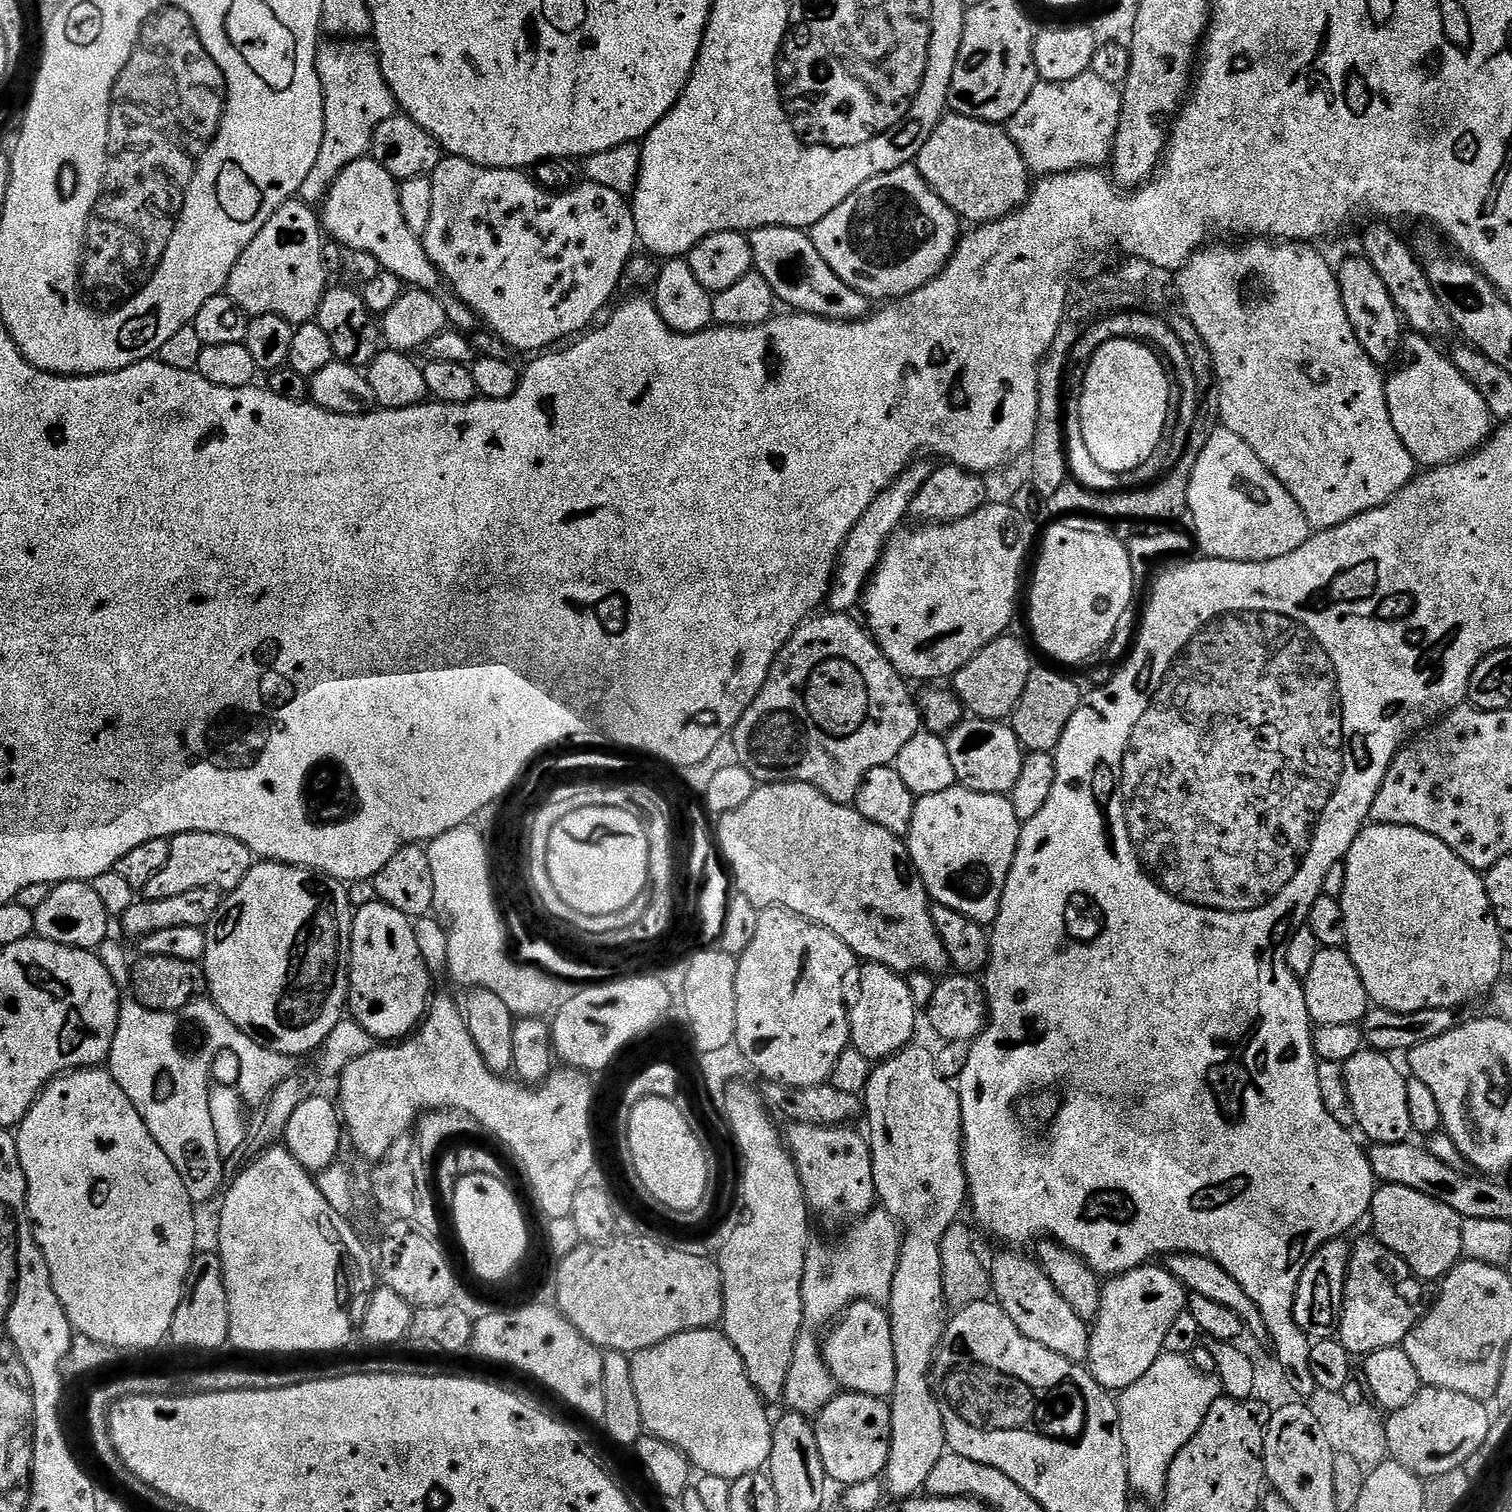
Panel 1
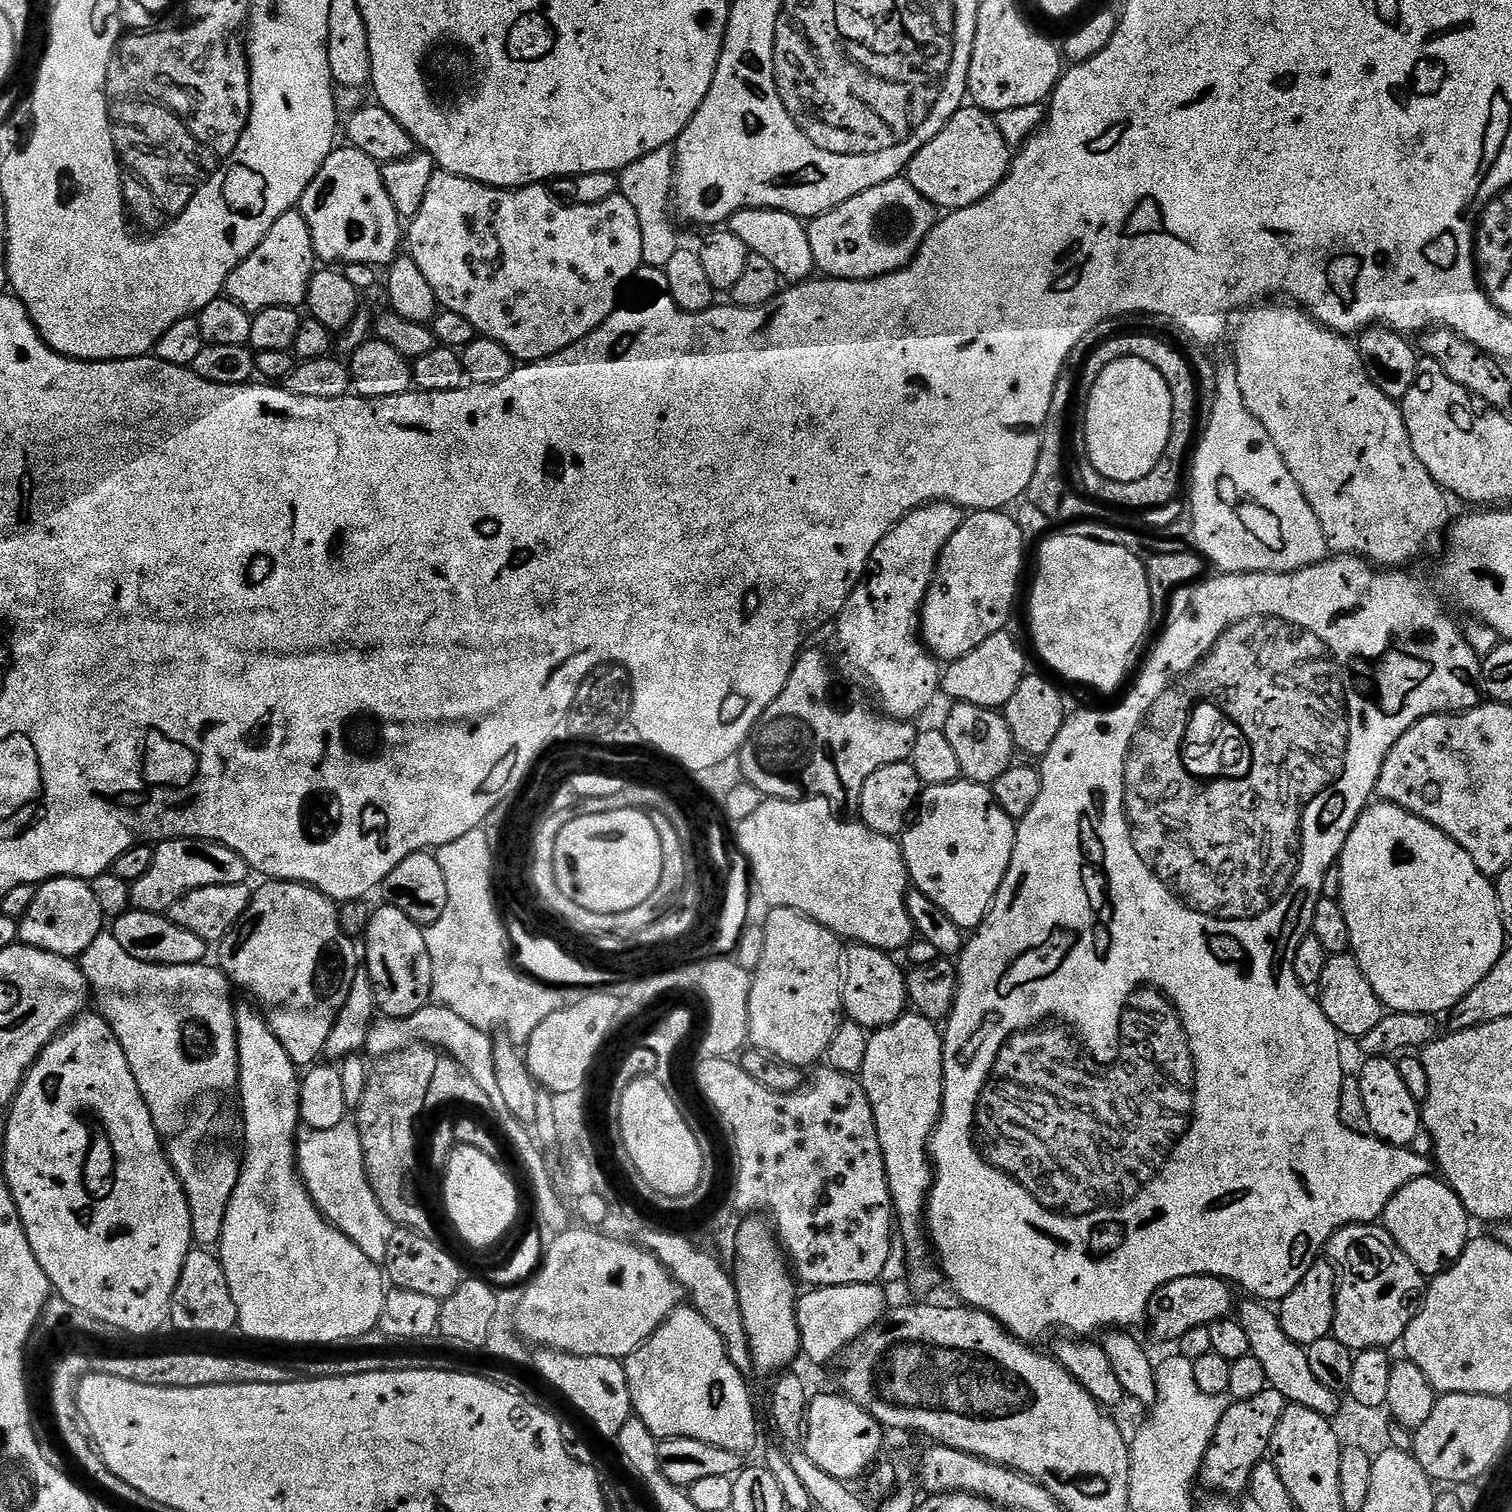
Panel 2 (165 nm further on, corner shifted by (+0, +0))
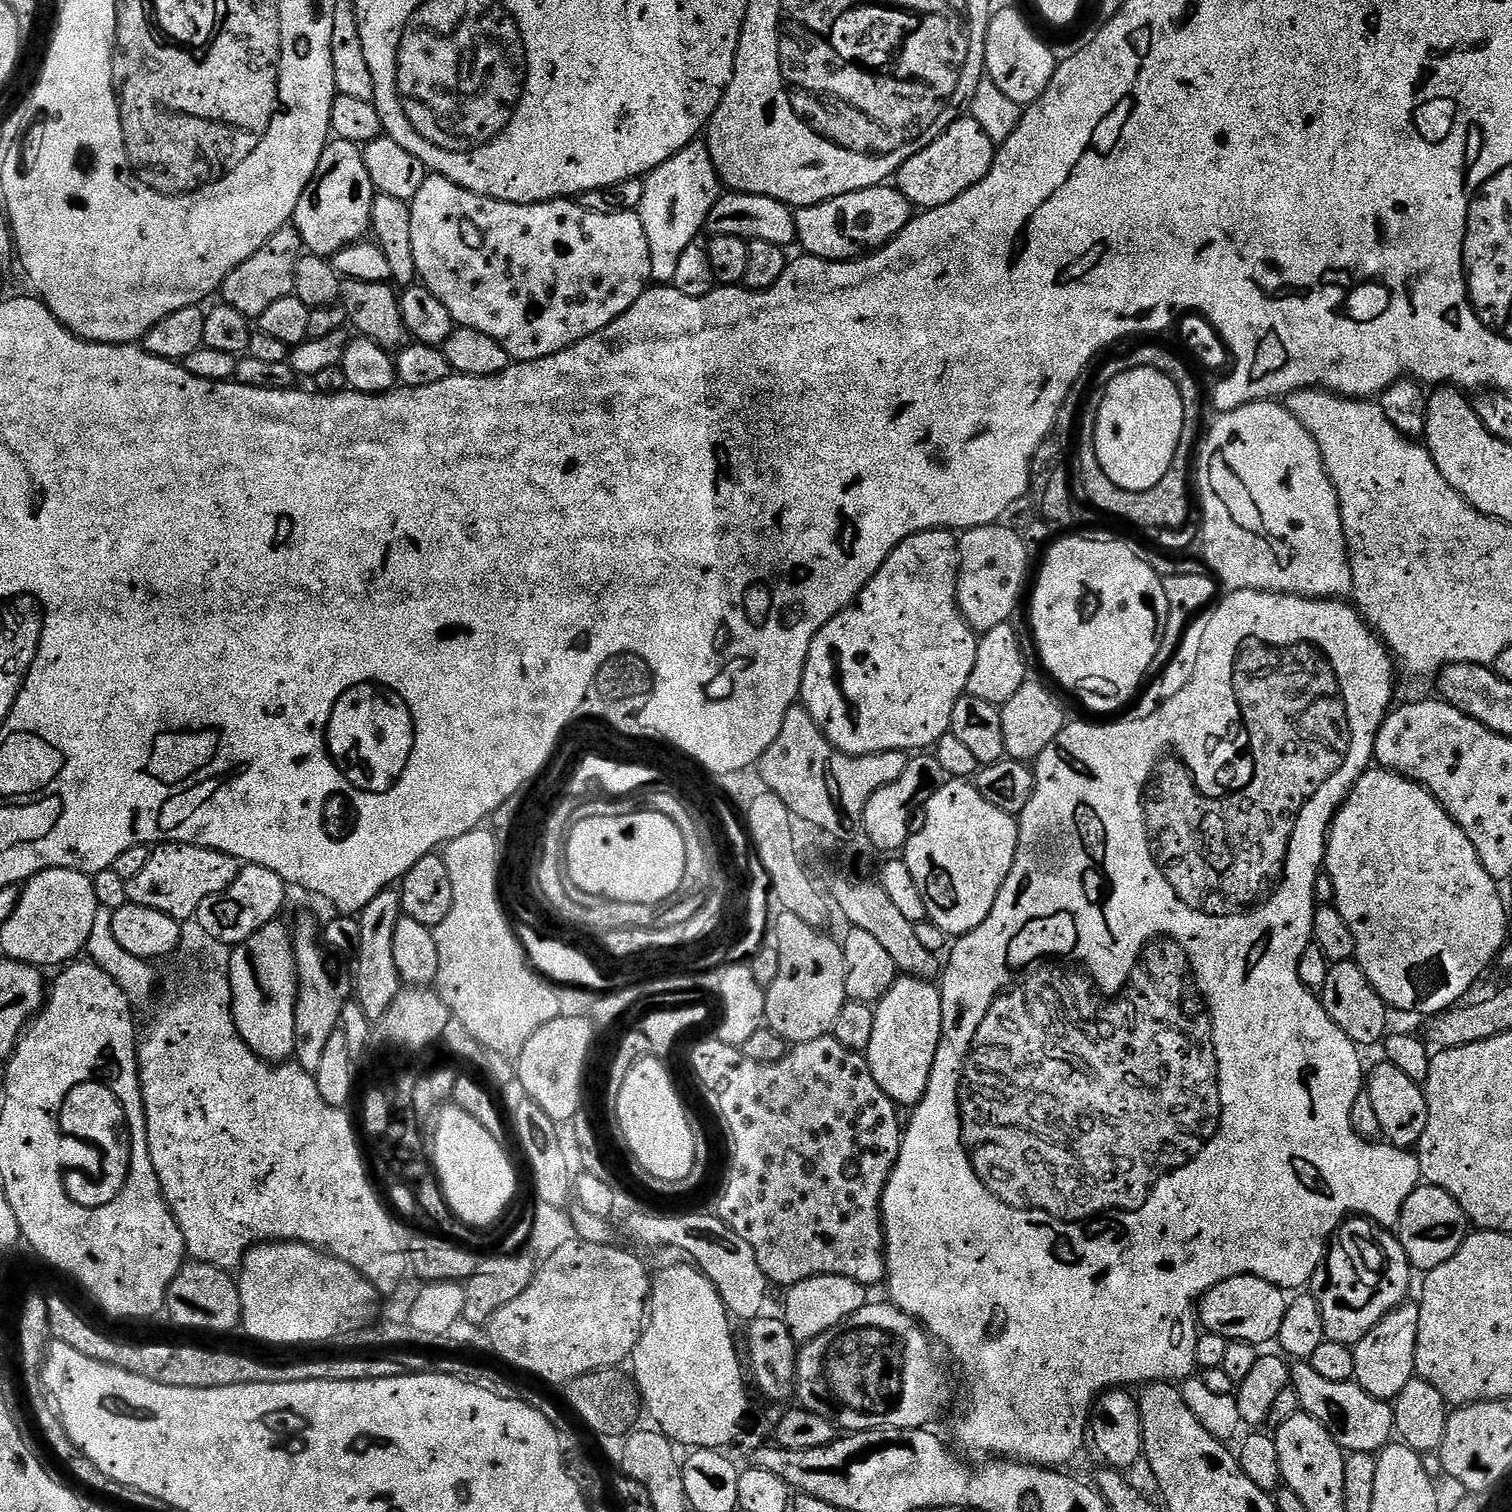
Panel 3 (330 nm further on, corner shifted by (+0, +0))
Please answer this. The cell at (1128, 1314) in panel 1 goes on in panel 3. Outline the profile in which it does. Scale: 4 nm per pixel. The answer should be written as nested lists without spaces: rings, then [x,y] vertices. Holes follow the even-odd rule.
[[[1235,1276],[1234,1278],[1226,1278],[1222,1282],[1218,1282],[1218,1286],[1214,1286],[1208,1292],[1205,1292],[1198,1301],[1198,1320],[1202,1325],[1205,1333],[1221,1336],[1223,1340],[1235,1342],[1241,1340],[1247,1344],[1255,1344],[1263,1346],[1277,1339],[1282,1330],[1282,1318],[1286,1318],[1286,1310],[1288,1309],[1290,1300],[1285,1289],[1277,1288],[1276,1285],[1266,1282],[1257,1276]]]

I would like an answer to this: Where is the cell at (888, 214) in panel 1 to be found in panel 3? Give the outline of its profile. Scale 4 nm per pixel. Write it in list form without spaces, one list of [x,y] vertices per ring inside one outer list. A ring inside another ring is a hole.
[[[895,187],[863,188],[799,209],[795,213],[796,239],[807,255],[823,260],[854,260],[883,248],[908,225],[913,215],[913,204]]]

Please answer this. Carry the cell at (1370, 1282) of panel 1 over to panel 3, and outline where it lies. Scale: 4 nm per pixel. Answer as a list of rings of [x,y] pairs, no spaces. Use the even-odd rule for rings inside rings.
[[[1348,1218],[1341,1223],[1331,1237],[1324,1253],[1324,1262],[1314,1275],[1310,1285],[1310,1295],[1316,1299],[1320,1307],[1324,1335],[1329,1340],[1355,1346],[1366,1338],[1371,1330],[1388,1312],[1392,1312],[1405,1303],[1404,1295],[1412,1284],[1414,1269],[1408,1263],[1408,1256],[1404,1253],[1399,1239],[1389,1229],[1372,1223],[1367,1218]]]

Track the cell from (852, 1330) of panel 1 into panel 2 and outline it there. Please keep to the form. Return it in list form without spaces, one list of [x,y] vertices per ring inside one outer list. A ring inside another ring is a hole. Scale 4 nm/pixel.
[[[879,1283],[812,1288],[796,1301],[796,1321],[803,1355],[816,1364],[831,1365],[863,1332],[879,1324],[889,1311],[888,1296]]]

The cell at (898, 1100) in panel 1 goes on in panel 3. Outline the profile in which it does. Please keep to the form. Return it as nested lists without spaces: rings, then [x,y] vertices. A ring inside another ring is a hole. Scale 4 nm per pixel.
[[[901,975],[886,990],[886,994],[874,1005],[874,1034],[870,1034],[870,1046],[866,1059],[874,1074],[874,1082],[898,1106],[915,1106],[924,1097],[934,1066],[936,1051],[942,1036],[942,998],[935,983],[920,980],[917,976]]]

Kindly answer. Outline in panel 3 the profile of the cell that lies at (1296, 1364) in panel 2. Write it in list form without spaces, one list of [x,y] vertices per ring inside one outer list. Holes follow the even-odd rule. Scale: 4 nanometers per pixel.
[[[1296,1362],[1290,1368],[1290,1386],[1298,1394],[1301,1409],[1314,1417],[1345,1453],[1376,1454],[1393,1439],[1396,1427],[1393,1405],[1372,1397],[1358,1383],[1330,1382],[1317,1374],[1311,1363]]]

